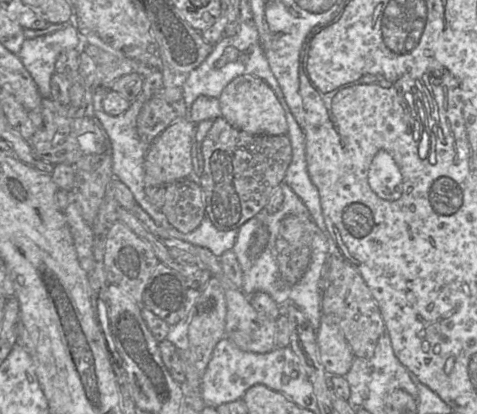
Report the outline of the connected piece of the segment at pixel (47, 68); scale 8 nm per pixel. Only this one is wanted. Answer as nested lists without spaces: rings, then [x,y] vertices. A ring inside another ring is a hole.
[[[73,23],[54,33],[25,39],[18,57],[35,81],[43,98],[51,98],[50,81],[56,72],[58,56],[69,49],[81,51],[81,45],[82,37]]]

